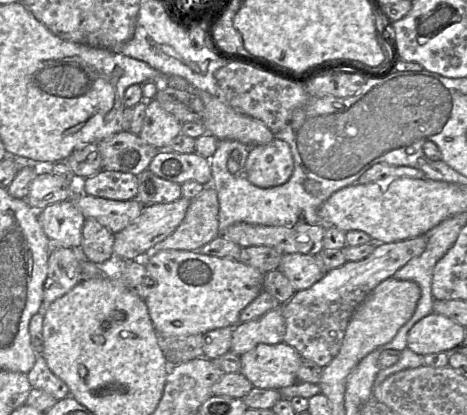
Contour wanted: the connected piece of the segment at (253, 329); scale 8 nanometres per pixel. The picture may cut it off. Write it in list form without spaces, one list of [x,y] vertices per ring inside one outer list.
[[[280,304],[258,318],[234,326],[230,352],[241,356],[260,344],[281,343],[285,331],[286,324]]]

